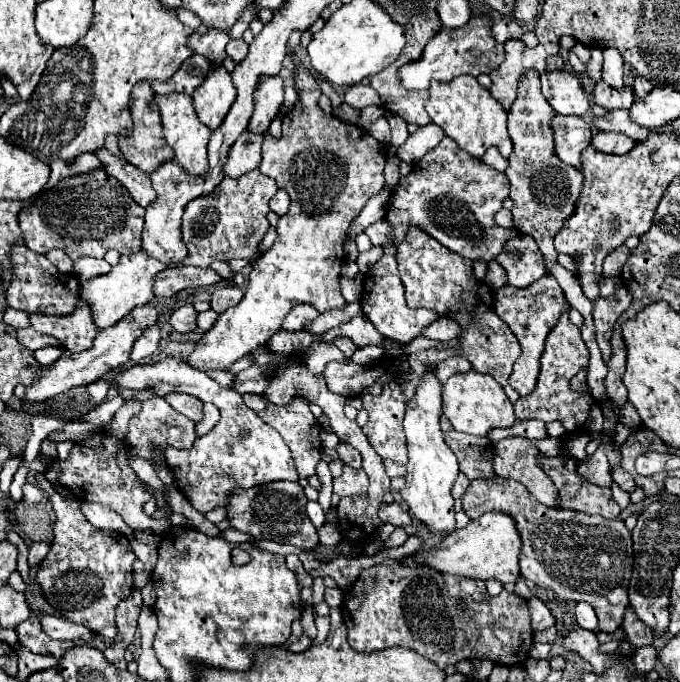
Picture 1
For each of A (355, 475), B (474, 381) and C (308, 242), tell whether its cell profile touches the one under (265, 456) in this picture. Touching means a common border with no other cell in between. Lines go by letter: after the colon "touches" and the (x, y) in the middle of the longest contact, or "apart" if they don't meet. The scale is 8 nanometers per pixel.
A: apart
B: apart
C: touches (197, 368)

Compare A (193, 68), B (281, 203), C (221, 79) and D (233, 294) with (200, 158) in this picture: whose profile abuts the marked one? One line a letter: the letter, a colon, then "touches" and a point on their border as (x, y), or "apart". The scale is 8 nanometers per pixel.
A: touches (175, 91)
B: apart
C: touches (197, 116)
D: apart

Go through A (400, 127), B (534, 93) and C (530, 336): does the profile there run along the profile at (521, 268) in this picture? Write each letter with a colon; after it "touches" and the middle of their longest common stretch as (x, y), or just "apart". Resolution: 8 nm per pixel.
A: apart
B: touches (538, 248)
C: touches (526, 285)

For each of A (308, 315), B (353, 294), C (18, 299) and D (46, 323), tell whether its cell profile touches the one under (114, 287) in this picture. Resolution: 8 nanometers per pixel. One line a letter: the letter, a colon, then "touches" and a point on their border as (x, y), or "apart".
A: apart
B: apart
C: touches (79, 290)
D: touches (91, 313)

